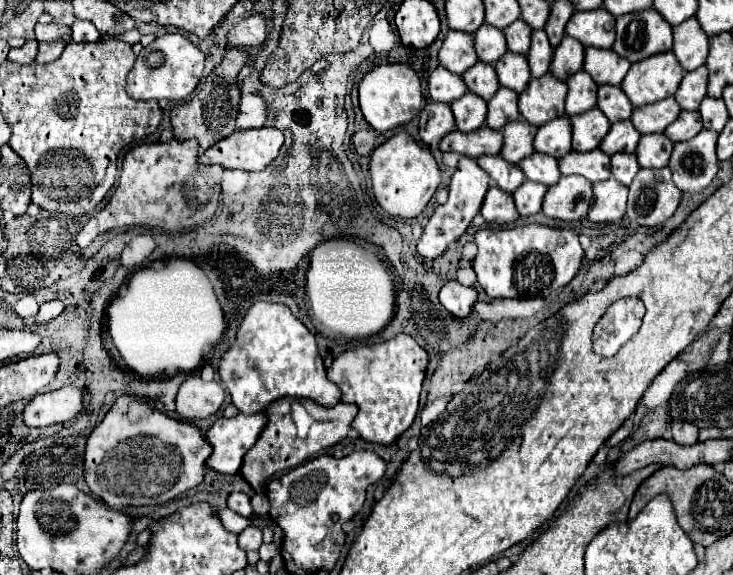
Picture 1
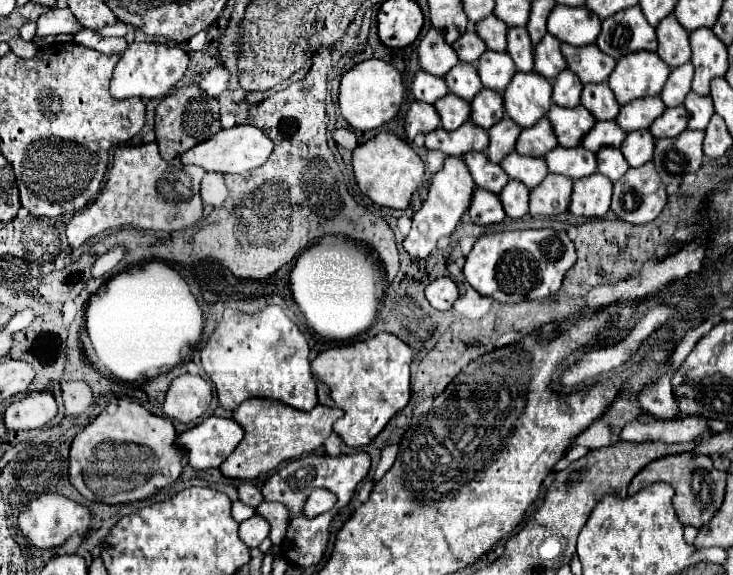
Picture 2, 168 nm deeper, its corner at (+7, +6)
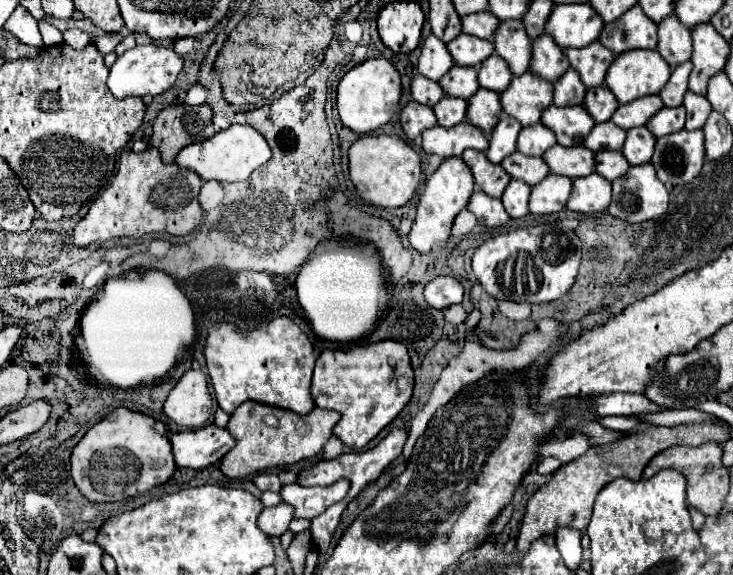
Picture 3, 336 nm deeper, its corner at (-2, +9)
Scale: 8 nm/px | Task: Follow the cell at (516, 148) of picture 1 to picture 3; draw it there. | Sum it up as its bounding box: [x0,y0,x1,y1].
[486,113,522,163]

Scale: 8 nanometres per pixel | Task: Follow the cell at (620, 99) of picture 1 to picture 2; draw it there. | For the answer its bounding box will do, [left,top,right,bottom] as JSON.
[581,82,619,120]

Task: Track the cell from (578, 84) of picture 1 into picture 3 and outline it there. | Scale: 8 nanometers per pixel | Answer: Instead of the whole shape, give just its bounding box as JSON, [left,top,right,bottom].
[554,69,586,107]

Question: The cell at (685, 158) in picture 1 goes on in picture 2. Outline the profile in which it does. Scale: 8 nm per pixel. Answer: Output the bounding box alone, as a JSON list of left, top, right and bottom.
[653,130,703,184]

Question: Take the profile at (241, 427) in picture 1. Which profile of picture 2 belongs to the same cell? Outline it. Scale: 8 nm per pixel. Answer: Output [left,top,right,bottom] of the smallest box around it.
[175,416,243,470]

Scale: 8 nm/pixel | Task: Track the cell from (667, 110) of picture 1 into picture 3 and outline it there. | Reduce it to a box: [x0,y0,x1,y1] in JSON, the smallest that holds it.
[612,95,664,129]

